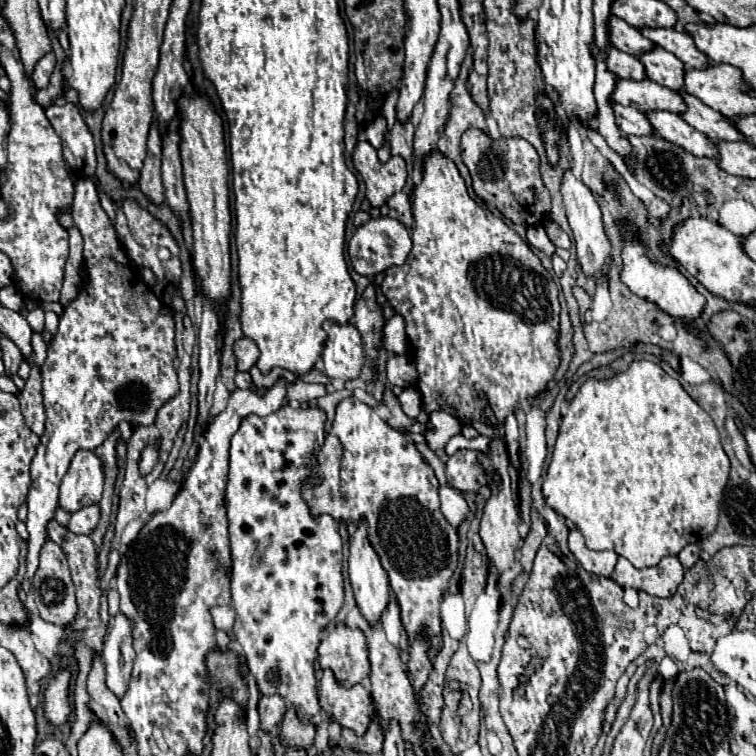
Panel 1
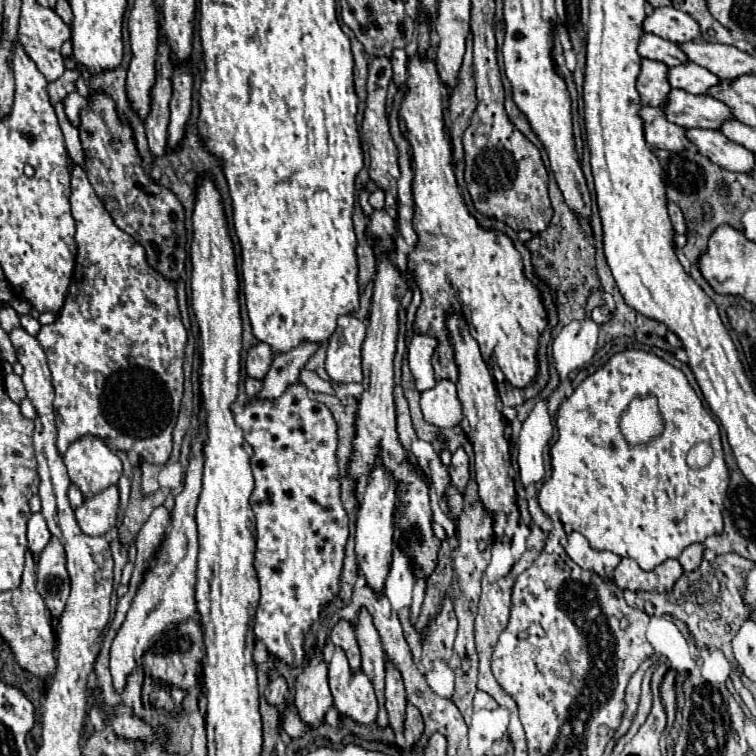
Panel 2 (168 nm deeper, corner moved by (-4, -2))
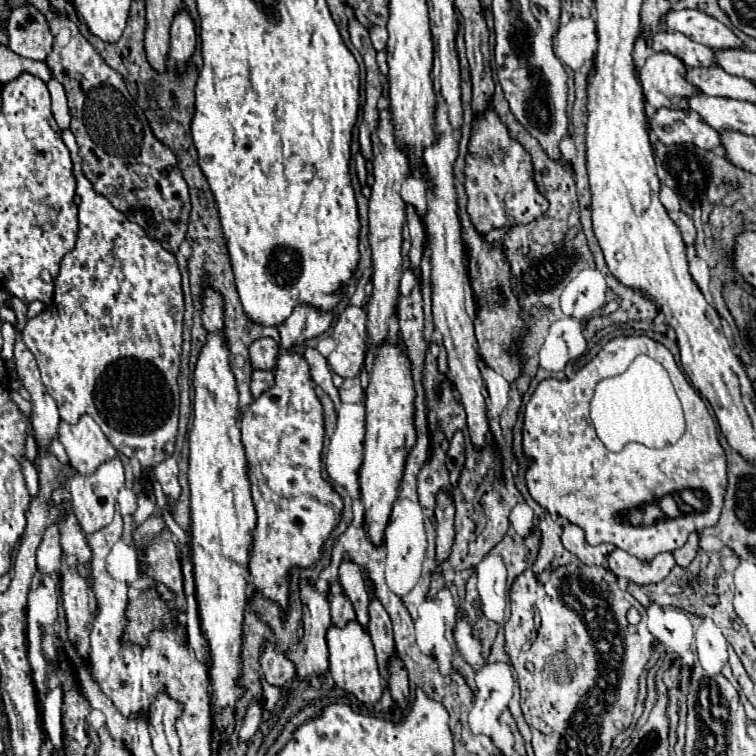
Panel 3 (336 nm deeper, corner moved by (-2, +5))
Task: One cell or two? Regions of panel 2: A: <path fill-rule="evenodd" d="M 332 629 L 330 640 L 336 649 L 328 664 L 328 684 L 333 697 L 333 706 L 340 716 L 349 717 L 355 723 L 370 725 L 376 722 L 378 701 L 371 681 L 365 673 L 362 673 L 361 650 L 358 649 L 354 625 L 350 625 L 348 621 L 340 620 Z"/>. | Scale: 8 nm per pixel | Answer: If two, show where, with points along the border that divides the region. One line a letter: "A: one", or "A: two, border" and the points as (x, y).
A: two, border (336, 648), (338, 647), (344, 652), (349, 669), (353, 673), (361, 672)

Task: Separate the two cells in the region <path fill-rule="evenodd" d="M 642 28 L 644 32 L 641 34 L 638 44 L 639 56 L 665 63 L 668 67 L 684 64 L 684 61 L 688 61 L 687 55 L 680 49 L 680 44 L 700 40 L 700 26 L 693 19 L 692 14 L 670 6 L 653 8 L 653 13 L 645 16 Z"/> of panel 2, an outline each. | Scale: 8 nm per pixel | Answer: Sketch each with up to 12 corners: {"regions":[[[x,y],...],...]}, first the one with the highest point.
{"regions":[[[670,6],[645,16],[644,32],[673,43],[700,40],[692,14]],[[647,32],[641,34],[642,58],[684,64],[687,55],[680,44]]]}

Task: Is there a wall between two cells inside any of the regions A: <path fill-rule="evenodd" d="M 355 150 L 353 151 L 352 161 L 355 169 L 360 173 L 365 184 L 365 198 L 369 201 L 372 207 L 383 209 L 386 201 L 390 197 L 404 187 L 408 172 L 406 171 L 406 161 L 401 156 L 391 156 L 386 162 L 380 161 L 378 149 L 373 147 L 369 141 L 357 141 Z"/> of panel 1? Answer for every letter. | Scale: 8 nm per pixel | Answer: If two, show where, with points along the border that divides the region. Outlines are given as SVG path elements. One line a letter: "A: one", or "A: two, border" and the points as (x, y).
A: one

